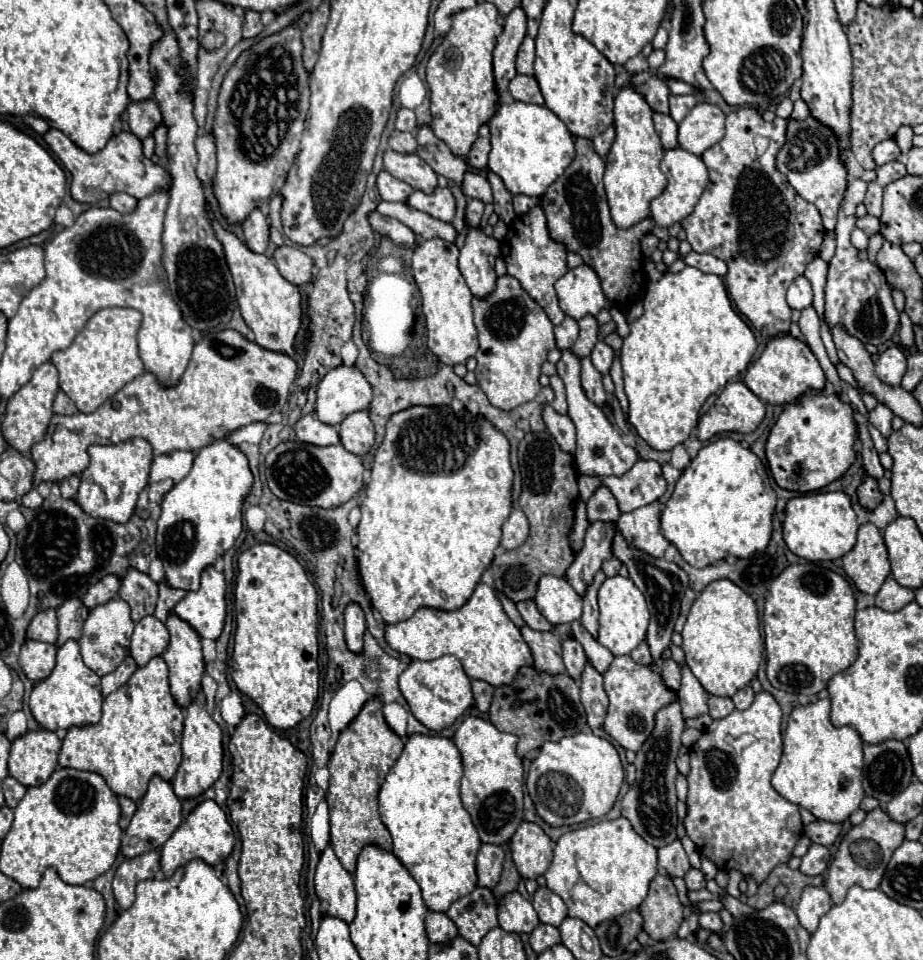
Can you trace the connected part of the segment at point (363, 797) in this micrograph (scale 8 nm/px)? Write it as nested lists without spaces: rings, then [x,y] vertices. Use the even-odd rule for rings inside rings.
[[[379,699],[367,701],[361,709],[361,713],[353,719],[353,723],[341,731],[337,747],[329,759],[329,793],[327,793],[327,803],[329,803],[329,817],[331,817],[331,847],[341,861],[341,865],[349,871],[355,873],[355,861],[365,845],[377,845],[383,851],[391,851],[391,835],[387,827],[379,819],[377,811],[377,793],[389,773],[389,769],[395,765],[399,755],[403,753],[403,741],[389,729],[389,725],[383,719],[383,703]]]

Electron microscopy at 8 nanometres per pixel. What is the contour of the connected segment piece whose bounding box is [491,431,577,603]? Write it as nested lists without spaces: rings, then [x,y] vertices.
[[[547,431],[527,433],[519,443],[519,469],[523,479],[519,505],[529,519],[529,537],[515,551],[495,553],[491,563],[493,589],[513,603],[535,599],[539,579],[543,575],[565,577],[575,559],[569,547],[569,531],[573,527],[577,503],[577,471],[573,467],[573,457],[563,453]]]

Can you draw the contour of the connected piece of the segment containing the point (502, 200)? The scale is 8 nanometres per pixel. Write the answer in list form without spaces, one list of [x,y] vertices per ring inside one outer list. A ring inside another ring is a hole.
[[[489,171],[489,175],[487,175],[487,179],[489,179],[489,183],[491,183],[491,189],[493,189],[493,197],[495,197],[495,203],[493,203],[493,207],[495,207],[495,213],[499,215],[499,219],[501,221],[505,221],[507,225],[517,217],[515,215],[515,211],[513,211],[513,205],[511,205],[511,199],[513,199],[513,195],[505,189],[505,185],[503,185],[503,181],[495,175],[495,173],[491,173]]]

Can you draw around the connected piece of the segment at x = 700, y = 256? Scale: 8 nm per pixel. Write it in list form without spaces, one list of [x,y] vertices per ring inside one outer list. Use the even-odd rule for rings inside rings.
[[[691,251],[687,257],[683,257],[683,261],[685,261],[685,265],[697,267],[703,273],[713,273],[713,275],[719,275],[719,277],[727,275],[727,265],[721,259],[717,259],[715,255],[709,255],[709,253]]]

